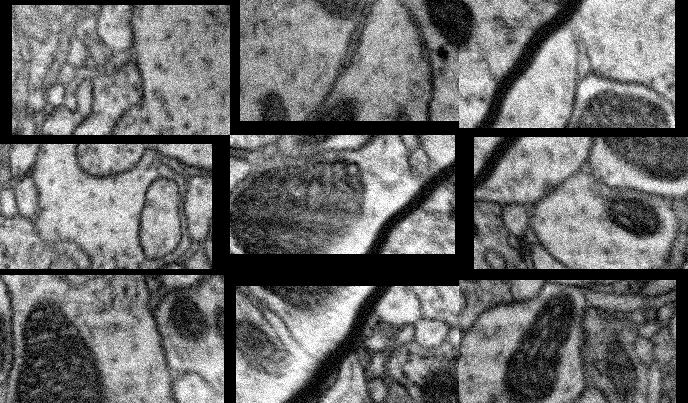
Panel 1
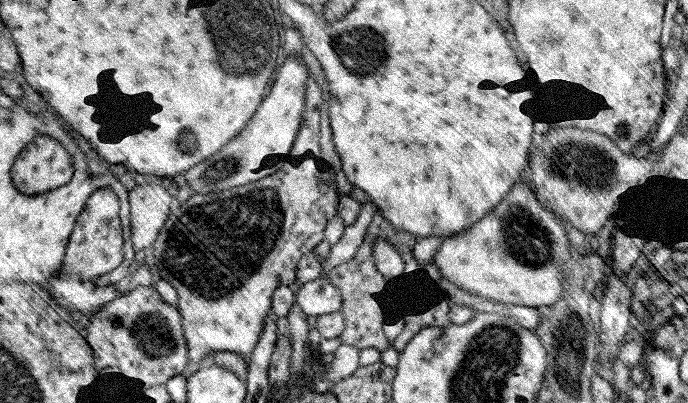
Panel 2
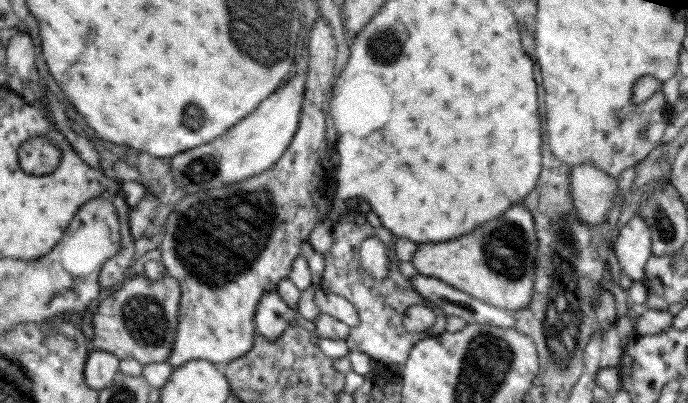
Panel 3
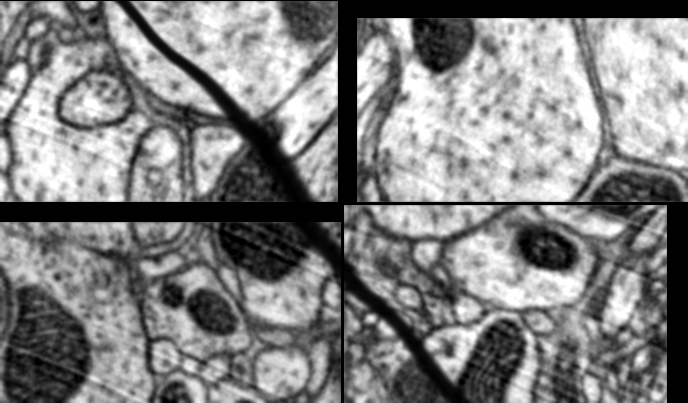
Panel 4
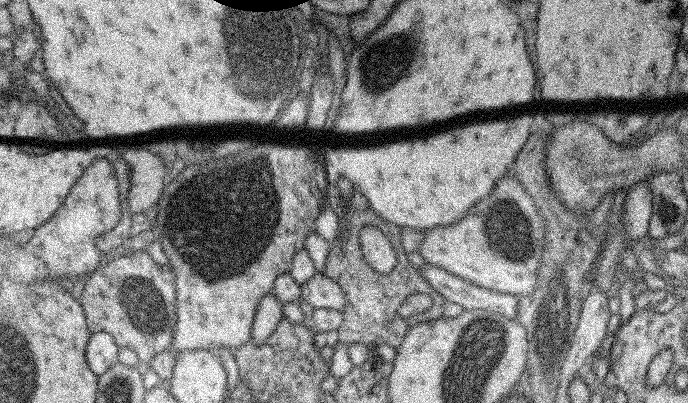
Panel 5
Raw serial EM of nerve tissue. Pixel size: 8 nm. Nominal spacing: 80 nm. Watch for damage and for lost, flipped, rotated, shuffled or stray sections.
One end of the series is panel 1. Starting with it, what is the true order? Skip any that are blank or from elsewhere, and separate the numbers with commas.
1, 4, 2, 5, 3

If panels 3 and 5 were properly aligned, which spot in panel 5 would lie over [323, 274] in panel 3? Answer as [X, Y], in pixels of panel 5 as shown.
[323, 265]

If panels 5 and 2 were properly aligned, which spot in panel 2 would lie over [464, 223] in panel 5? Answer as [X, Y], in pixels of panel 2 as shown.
[475, 228]

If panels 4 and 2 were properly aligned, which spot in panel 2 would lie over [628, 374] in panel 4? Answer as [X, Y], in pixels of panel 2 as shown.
[636, 369]

